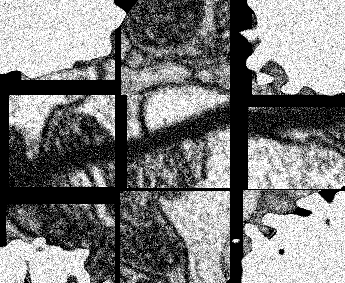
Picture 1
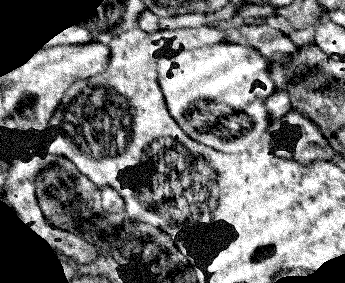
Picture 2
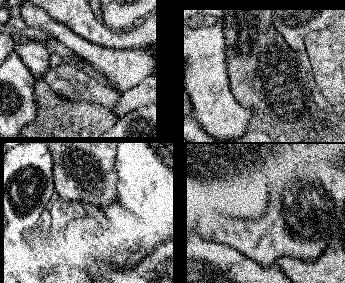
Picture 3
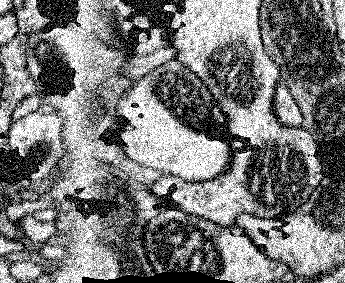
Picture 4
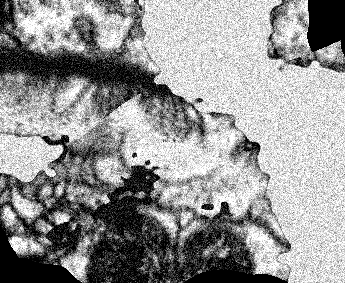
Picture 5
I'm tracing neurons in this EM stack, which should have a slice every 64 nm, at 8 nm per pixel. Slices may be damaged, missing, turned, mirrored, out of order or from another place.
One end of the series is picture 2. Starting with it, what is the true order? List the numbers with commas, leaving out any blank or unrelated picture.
2, 1, 5, 4, 3

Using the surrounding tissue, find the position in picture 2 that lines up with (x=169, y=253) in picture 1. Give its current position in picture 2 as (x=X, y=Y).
(x=183, y=277)

